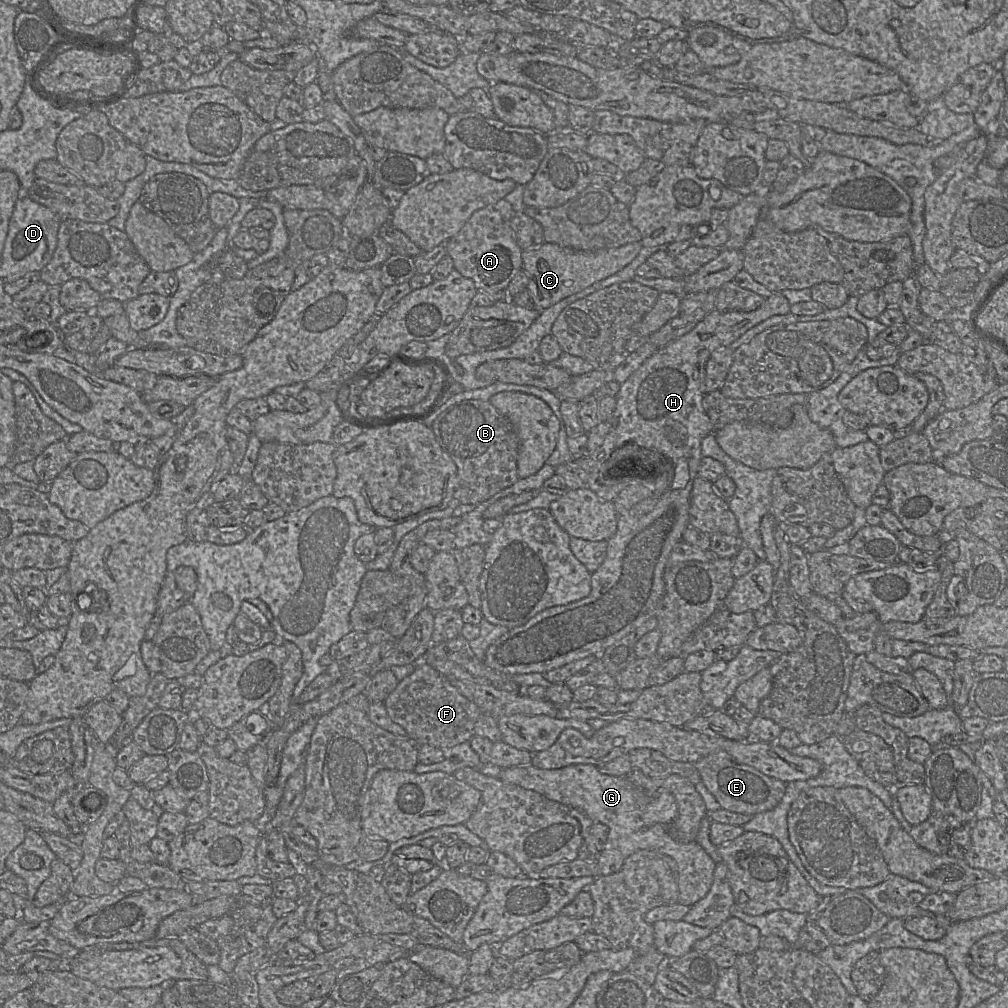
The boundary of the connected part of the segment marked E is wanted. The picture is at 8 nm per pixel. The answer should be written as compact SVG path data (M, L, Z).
M725 751L709 754L694 765L702 782L724 810L754 816L772 810L784 797L786 783L765 776L750 766L737 763Z

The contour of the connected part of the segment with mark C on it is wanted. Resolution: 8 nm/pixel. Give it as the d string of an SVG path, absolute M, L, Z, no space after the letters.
M543 242L536 248L522 252L522 269L528 274L527 290L535 307L544 310L560 300L578 293L625 268L639 254L641 242L631 242L616 248L579 251L555 243Z

